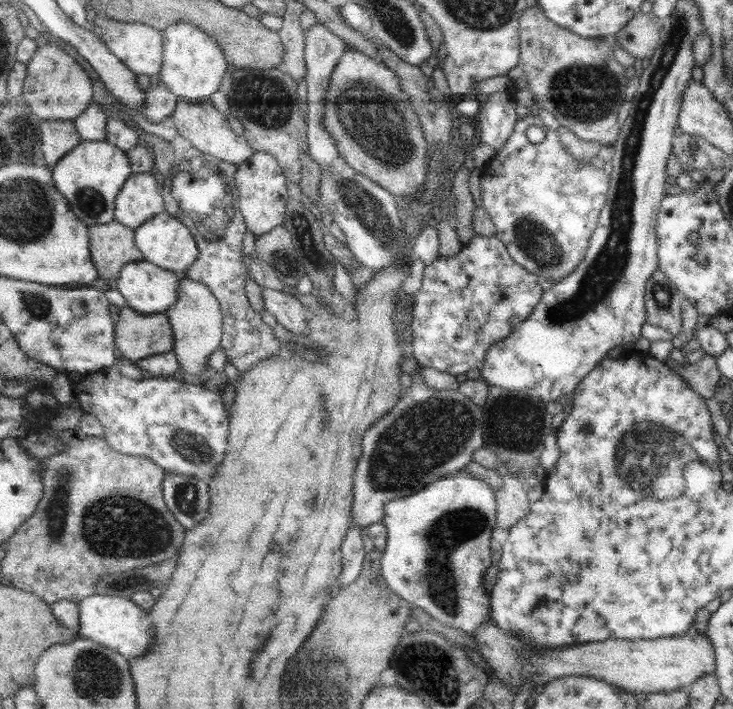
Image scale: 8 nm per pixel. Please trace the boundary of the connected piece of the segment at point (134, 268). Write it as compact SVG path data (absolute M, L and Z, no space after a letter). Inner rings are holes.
M146 259L127 264L122 271L122 275L117 280L119 291L128 302L128 306L135 308L144 314L167 313L167 311L178 304L180 300L180 288L182 288L183 274L162 268L159 264L154 264Z

